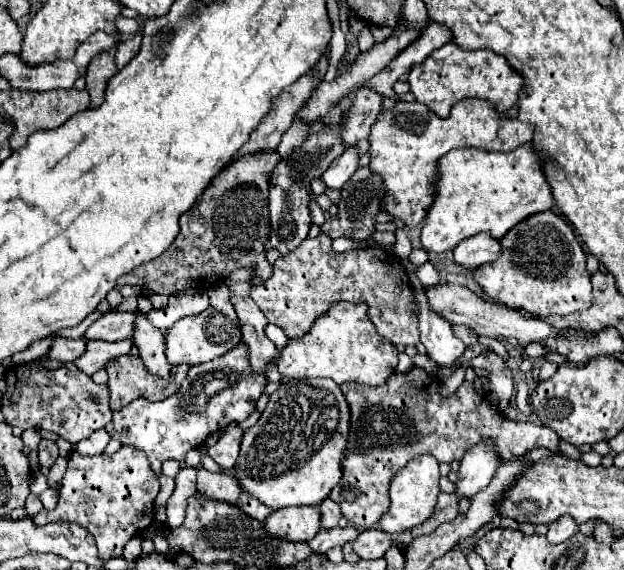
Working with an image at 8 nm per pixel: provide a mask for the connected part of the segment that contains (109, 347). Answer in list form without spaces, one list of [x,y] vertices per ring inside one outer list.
[[[87,340],[87,350],[77,362],[73,362],[83,374],[95,374],[101,370],[109,360],[119,358],[123,354],[129,354],[133,346],[133,340],[121,340],[121,342],[105,342],[105,340]]]

